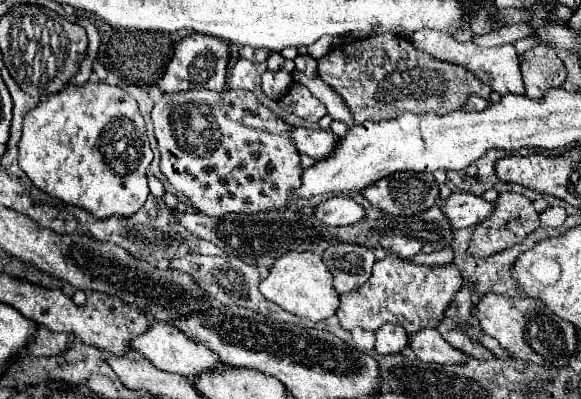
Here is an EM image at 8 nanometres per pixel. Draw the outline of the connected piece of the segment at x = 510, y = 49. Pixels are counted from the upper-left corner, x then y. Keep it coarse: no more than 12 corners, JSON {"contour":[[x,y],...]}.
{"contour":[[437,30],[413,46],[471,70],[491,90],[525,94],[513,44],[479,48]]}

